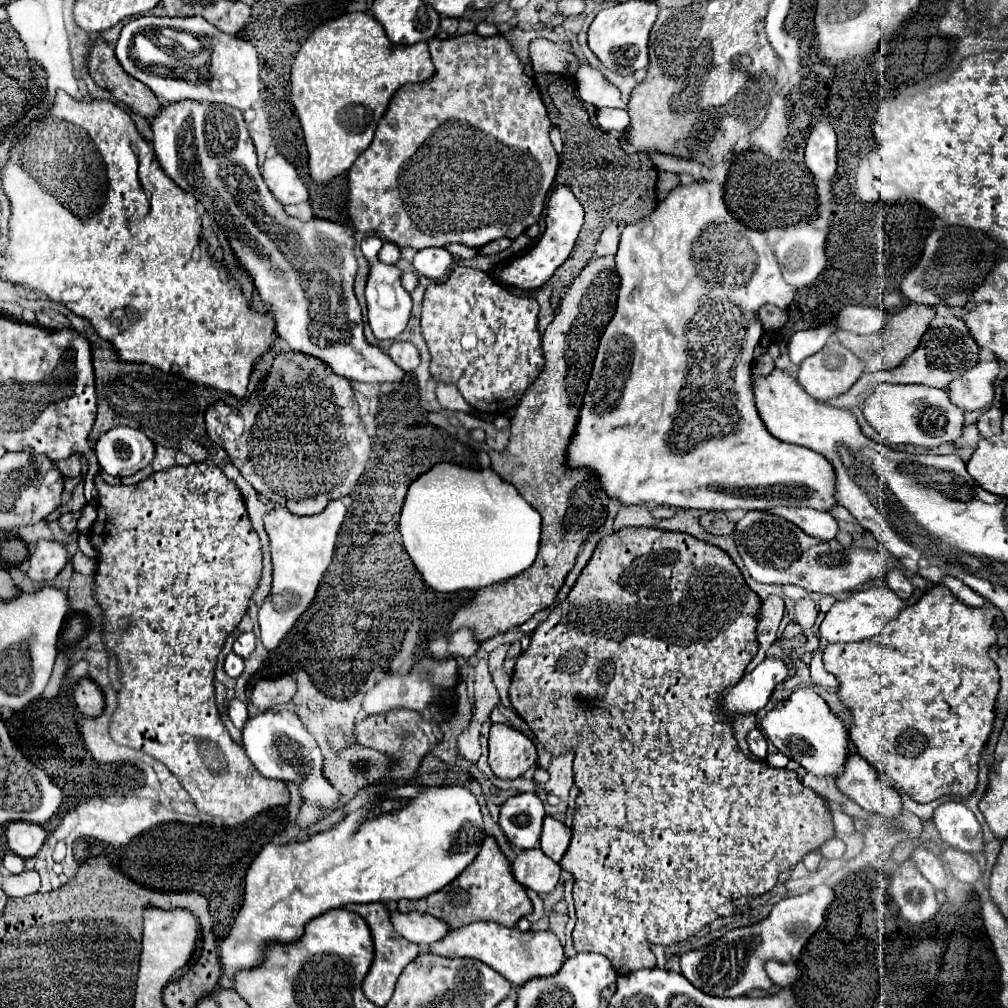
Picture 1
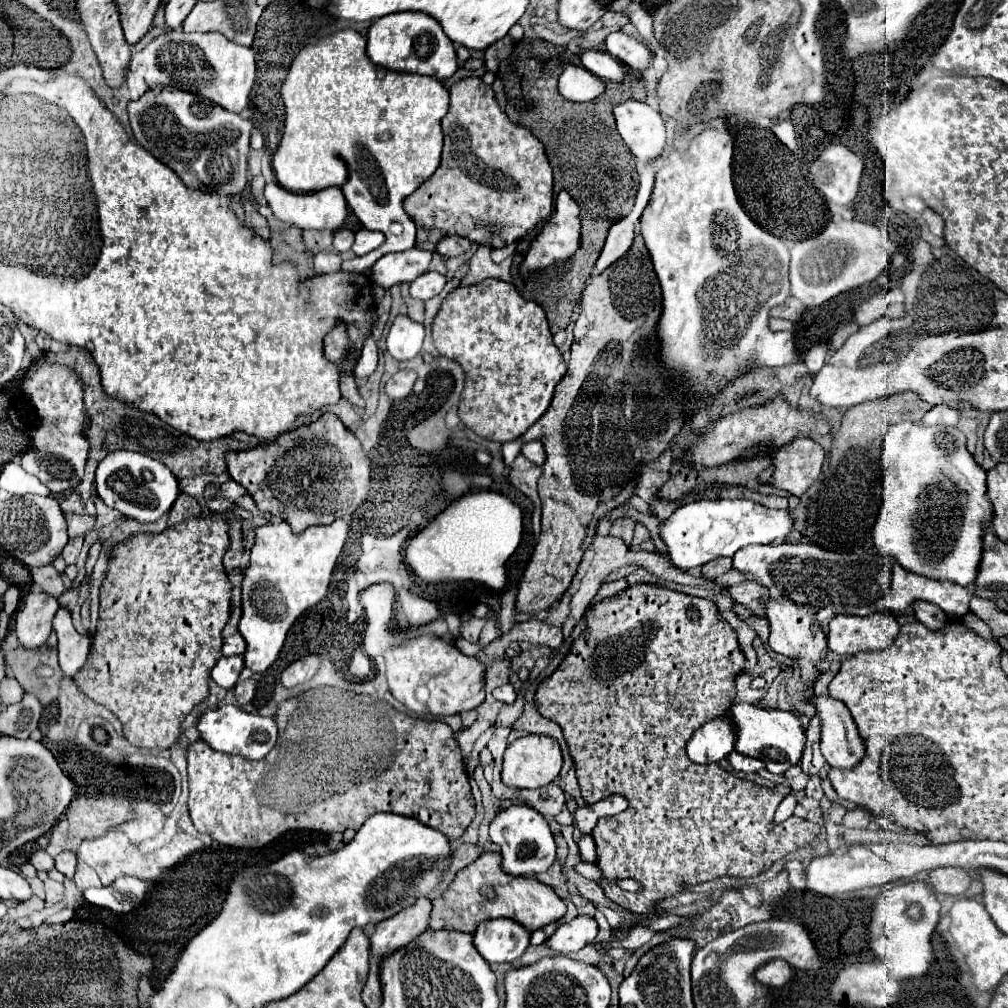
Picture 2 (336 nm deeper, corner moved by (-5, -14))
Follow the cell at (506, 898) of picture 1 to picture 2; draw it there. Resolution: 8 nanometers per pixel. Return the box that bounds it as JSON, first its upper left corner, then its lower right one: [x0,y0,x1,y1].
[429,852,565,932]

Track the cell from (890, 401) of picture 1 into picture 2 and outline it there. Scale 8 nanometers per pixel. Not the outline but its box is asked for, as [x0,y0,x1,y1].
[873,424,993,586]

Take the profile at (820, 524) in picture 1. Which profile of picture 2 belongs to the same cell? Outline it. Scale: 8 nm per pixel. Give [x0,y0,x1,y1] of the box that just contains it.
[661,498,793,568]

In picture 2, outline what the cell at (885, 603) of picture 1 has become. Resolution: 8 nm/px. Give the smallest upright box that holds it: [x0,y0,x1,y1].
[827,612,899,656]

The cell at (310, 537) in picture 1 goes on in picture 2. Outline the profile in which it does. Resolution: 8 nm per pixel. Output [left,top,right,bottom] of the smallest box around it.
[239,516,349,672]

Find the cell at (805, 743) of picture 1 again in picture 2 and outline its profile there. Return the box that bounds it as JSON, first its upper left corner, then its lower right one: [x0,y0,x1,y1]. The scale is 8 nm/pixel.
[727,704,807,774]

